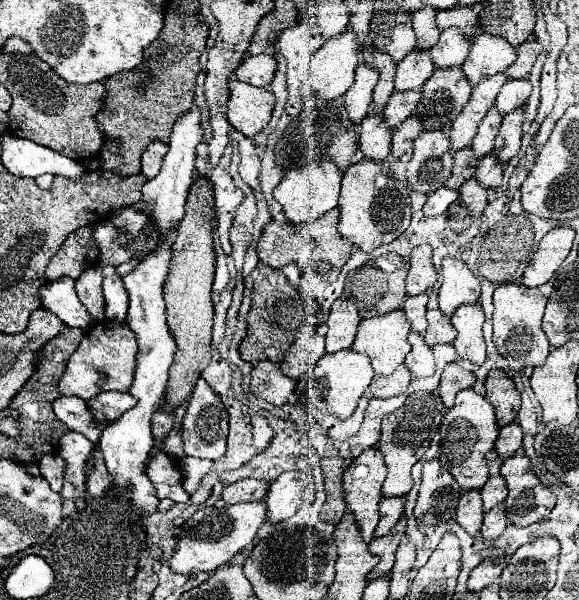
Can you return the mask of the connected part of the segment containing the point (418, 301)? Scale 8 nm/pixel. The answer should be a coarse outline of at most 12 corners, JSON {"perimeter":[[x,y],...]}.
{"perimeter":[[424,293],[408,297],[402,311],[412,325],[412,331],[426,331],[426,303]]}

